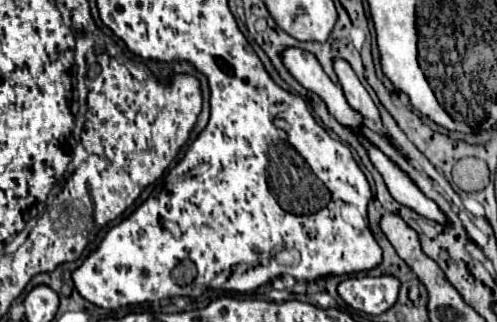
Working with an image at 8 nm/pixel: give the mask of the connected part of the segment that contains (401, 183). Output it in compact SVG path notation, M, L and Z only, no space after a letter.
M359 136L361 144L369 150L369 158L371 162L375 164L375 168L381 172L391 196L403 204L403 206L409 206L411 210L415 210L417 214L429 218L429 220L435 220L439 224L445 224L445 216L443 212L437 208L437 204L433 200L429 200L409 178L405 172L401 172L385 154L381 154L375 146L371 146L363 136Z

